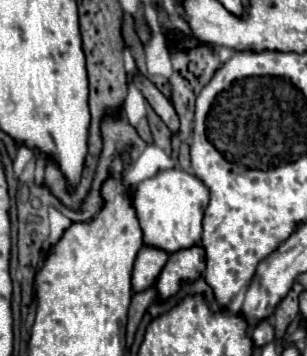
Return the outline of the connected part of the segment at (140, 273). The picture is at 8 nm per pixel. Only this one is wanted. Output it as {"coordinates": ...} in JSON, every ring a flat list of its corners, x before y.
{"coordinates":[[142,246,142,250,136,256,134,272,132,272,134,292,148,288,162,272,166,260,168,260,168,252,160,252,160,248,144,248]]}

